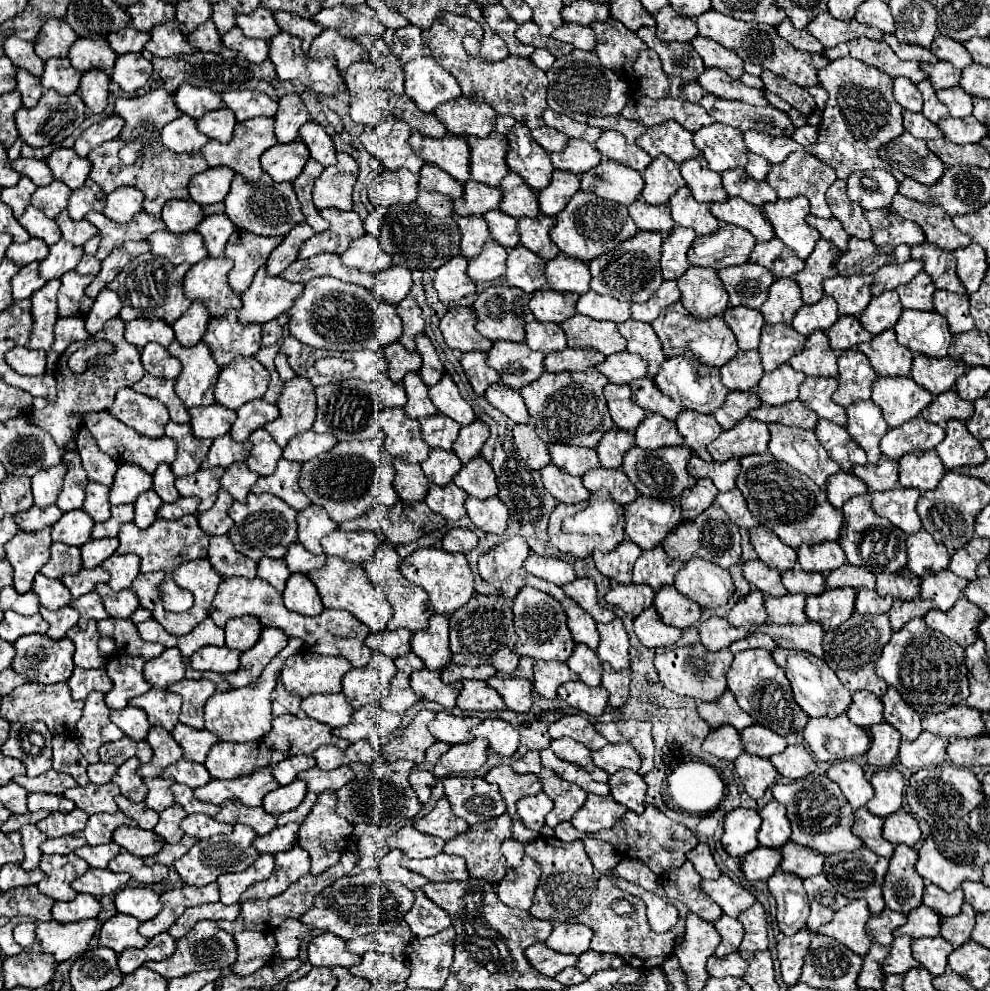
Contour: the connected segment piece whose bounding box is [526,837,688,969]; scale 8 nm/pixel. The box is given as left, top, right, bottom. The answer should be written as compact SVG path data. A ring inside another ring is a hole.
M538 837L536 841L528 843L526 845L526 855L532 857L540 869L542 869L542 875L540 875L540 883L536 887L536 893L534 893L534 899L532 899L532 907L530 907L530 913L536 917L536 919L544 919L544 921L560 921L560 923L584 923L588 925L592 931L594 931L594 943L592 943L592 949L594 951L600 951L600 953L614 953L618 957L622 957L628 965L634 965L634 967L640 967L640 969L652 969L652 967L660 967L672 953L674 949L674 939L678 935L684 933L684 923L686 923L686 915L688 915L688 909L684 903L680 901L670 901L660 885L660 877L654 875L640 859L622 859L618 863L618 867L614 869L614 873L608 873L608 875L602 875L588 859L584 847L582 847L582 841L572 841L572 843L564 843L564 841L558 841L556 837ZM616 879L624 879L624 881L630 881L634 885L640 885L644 887L646 891L662 897L662 899L668 900L671 904L675 903L675 907L679 912L678 923L670 929L672 933L654 933L650 931L646 919L644 919L644 903L624 891L620 891L616 887ZM618 899L628 899L632 901L634 905L634 913L632 917L620 917L618 913L612 913L612 901L618 901Z

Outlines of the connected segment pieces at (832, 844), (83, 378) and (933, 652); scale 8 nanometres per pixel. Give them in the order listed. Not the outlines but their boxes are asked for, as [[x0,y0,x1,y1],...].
[[772,775,862,855],[30,317,144,449],[876,619,970,715]]

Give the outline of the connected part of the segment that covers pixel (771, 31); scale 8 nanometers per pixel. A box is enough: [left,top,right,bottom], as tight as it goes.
[696,9,830,87]

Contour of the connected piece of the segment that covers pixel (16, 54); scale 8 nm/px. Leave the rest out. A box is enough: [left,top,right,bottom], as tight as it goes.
[4,37,44,77]

